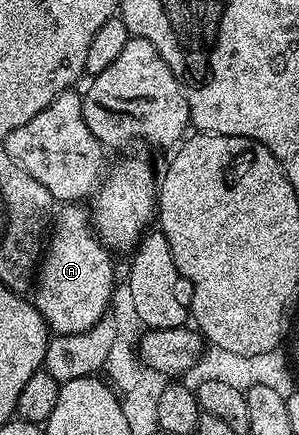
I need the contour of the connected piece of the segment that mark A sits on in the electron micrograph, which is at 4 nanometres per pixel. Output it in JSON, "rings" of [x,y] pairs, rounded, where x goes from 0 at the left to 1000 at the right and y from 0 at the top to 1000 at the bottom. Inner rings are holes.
{"rings":[[[221,467],[181,490],[117,634],[110,692],[181,770],[291,761],[355,724],[378,671],[375,586],[314,531],[301,490],[278,478],[261,467]]]}

